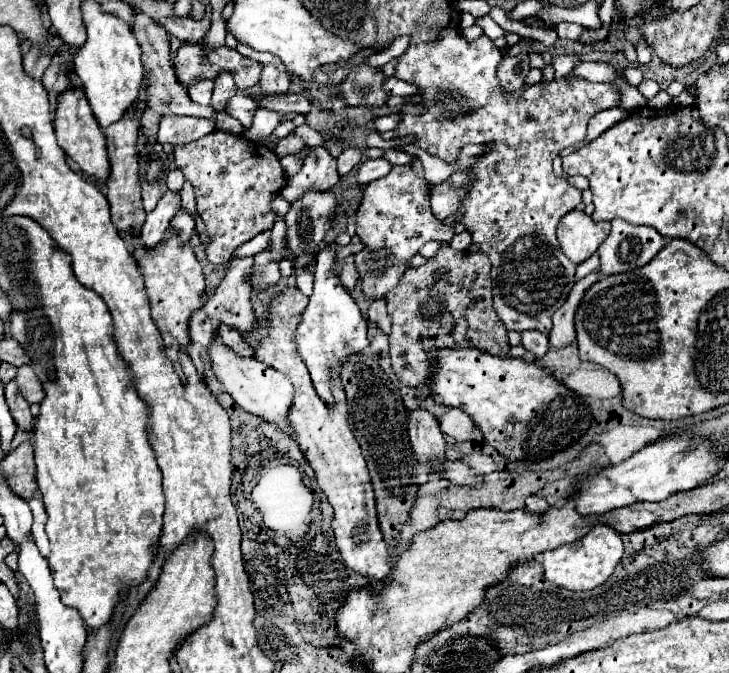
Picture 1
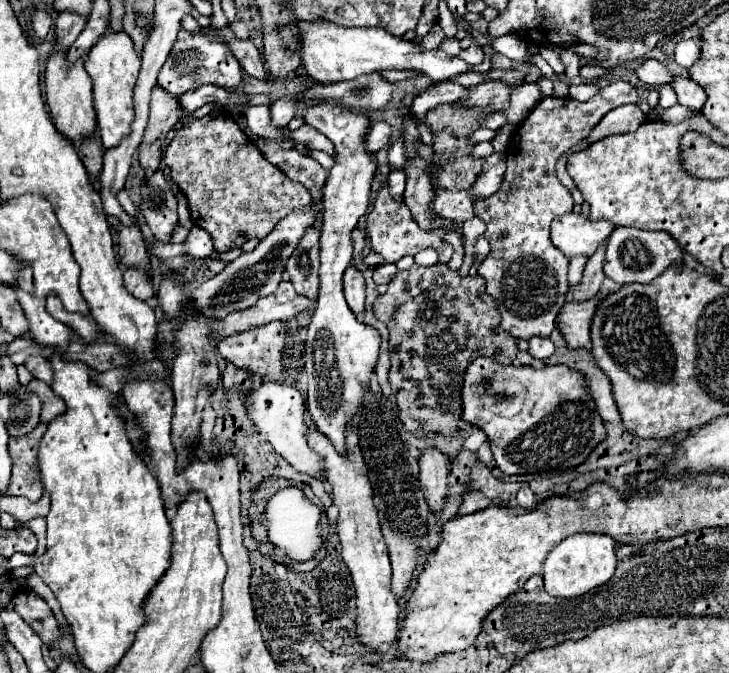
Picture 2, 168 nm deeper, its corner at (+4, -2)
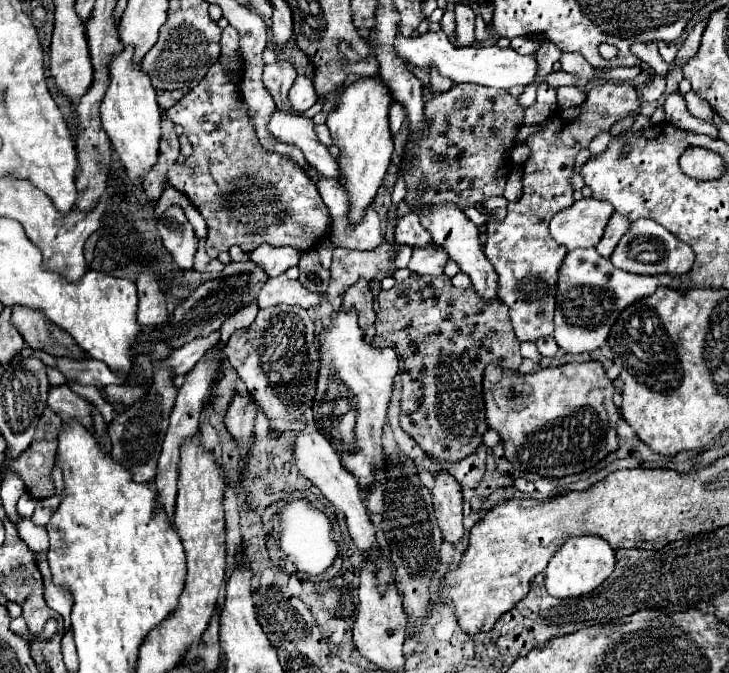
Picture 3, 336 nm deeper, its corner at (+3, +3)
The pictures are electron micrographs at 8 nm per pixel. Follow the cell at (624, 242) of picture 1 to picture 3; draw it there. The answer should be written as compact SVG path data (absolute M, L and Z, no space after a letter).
M639 219L631 225L631 229L621 237L619 245L615 247L611 255L611 263L623 271L629 273L639 273L639 275L683 275L689 273L693 267L693 249L689 245L681 243L669 229L663 225L649 221L649 219Z

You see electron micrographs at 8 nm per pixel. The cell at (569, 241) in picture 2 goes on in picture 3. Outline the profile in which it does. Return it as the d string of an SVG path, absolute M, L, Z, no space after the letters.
M583 197L551 219L551 237L569 251L577 247L595 247L605 231L613 205L595 197Z

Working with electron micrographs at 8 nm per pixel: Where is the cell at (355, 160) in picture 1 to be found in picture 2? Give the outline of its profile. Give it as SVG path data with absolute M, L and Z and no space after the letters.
M378 122L366 136L366 150L374 154L376 150L388 146L388 140L390 140L390 126L386 122Z

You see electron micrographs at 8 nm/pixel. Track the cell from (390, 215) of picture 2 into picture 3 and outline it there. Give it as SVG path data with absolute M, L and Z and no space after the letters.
M413 249L411 257L411 271L417 275L431 275L439 277L443 275L443 267L447 263L449 255L441 249Z

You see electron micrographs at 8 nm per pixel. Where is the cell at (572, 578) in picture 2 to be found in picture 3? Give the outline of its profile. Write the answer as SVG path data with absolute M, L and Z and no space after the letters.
M569 537L563 547L553 555L545 569L545 589L551 597L567 599L567 597L581 597L597 589L615 567L615 551L609 543L601 537Z

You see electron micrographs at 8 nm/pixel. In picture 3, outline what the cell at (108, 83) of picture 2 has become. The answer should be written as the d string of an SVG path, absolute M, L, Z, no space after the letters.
M125 47L121 55L113 57L109 69L111 69L111 85L101 103L101 123L129 175L131 185L141 187L145 173L157 163L159 157L161 109L155 101L157 93L149 77L141 71L141 65L133 67L133 47Z

